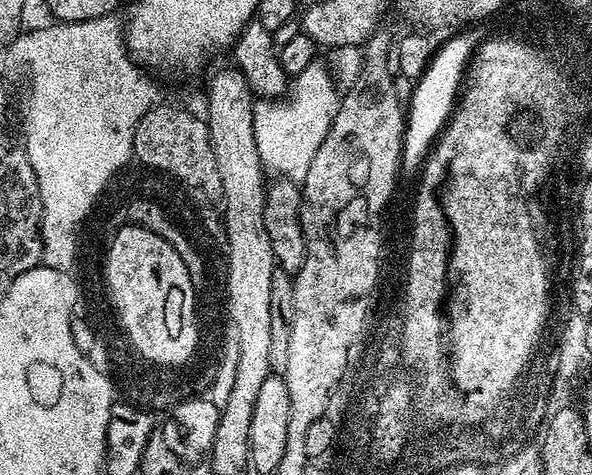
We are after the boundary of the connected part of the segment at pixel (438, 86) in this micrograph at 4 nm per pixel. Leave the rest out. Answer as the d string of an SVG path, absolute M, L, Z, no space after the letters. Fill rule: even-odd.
M473 26L470 28L458 31L451 40L436 51L433 59L427 65L427 69L423 75L416 81L416 86L411 104L407 106L406 124L404 132L404 146L401 149L401 171L405 177L416 177L421 170L432 146L433 140L442 133L446 127L449 117L456 105L465 73L472 59L473 53L478 45L481 44L483 33L480 32L480 27Z

